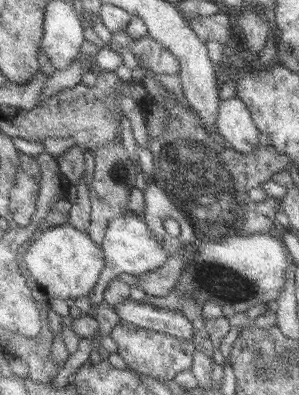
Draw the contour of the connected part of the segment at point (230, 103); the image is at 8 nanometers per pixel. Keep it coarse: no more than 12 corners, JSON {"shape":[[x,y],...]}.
{"shape":[[242,98],[221,99],[218,132],[234,150],[249,154],[258,133]]}

